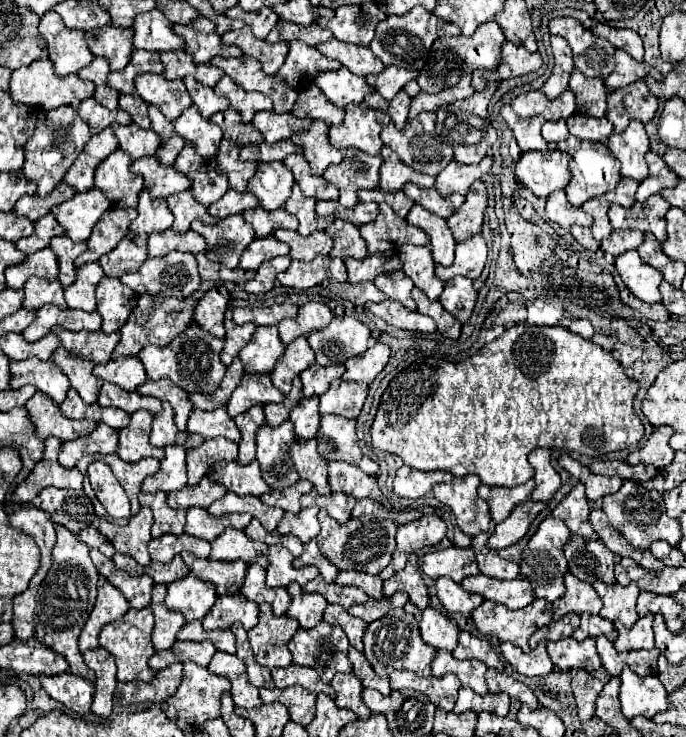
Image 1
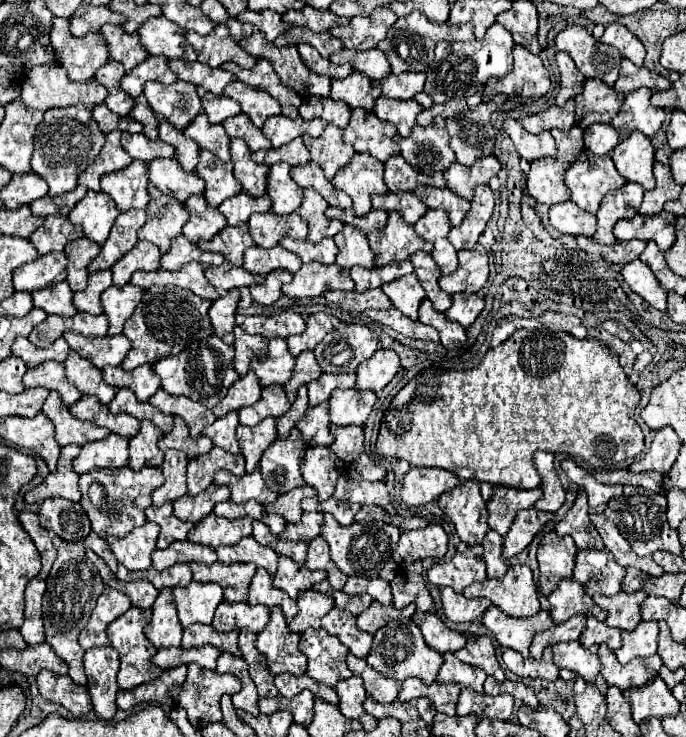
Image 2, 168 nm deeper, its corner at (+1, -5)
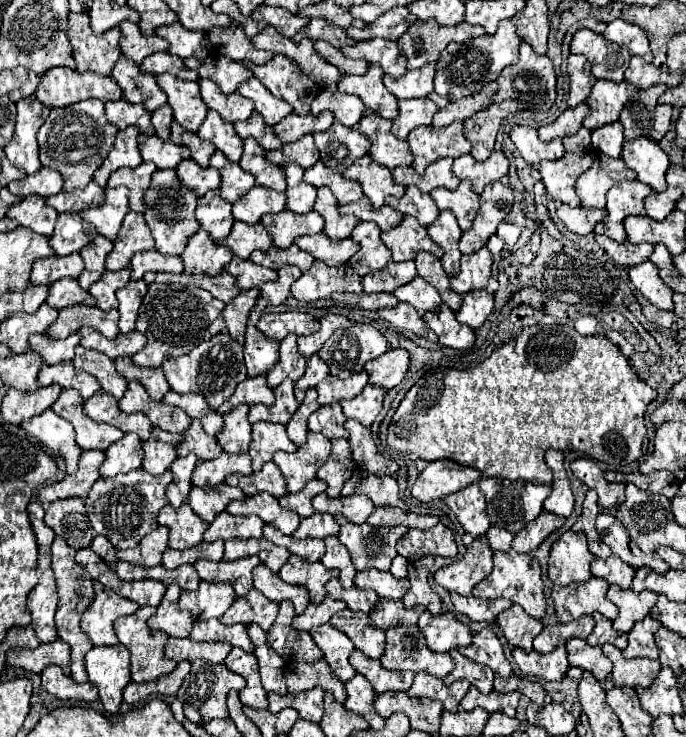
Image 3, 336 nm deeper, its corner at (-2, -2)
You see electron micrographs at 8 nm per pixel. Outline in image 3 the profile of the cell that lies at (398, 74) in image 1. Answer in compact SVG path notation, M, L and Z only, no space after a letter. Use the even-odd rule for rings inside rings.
M432 62L432 64L424 64L418 70L408 70L400 78L384 74L384 86L396 98L422 98L434 90L434 84L432 84L434 74L436 74L436 64Z

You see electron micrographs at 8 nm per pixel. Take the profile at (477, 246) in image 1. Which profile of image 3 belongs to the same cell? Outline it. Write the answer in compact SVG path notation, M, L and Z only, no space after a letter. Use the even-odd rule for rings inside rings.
M480 248L474 254L464 254L460 260L460 274L450 278L450 286L456 294L466 294L476 288L486 288L492 270L492 254L488 248Z

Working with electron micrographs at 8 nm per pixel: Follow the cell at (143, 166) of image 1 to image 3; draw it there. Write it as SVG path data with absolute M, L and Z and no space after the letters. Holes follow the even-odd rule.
M190 158L176 166L176 176L180 184L196 192L196 196L204 196L208 190L216 190L220 186L220 174L214 168L202 168Z

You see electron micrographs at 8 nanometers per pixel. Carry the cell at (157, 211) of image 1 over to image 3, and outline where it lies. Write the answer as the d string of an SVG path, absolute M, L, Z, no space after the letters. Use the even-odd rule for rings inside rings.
M156 170L152 174L152 182L150 188L146 190L144 196L144 204L146 204L146 212L144 218L148 222L148 228L152 230L154 242L156 242L156 250L162 252L164 256L178 256L184 250L184 240L188 236L192 236L192 232L198 230L196 224L196 216L194 216L194 208L196 208L196 194L190 192L188 188L176 188L180 186L176 180L176 172L174 170Z

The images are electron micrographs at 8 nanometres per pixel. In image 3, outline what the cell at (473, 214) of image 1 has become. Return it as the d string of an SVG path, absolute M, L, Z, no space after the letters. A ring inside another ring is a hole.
M492 182L484 188L480 194L480 210L476 214L476 220L470 230L462 232L460 238L460 252L462 254L472 254L480 250L488 238L496 232L496 226L506 218L514 202L514 192L506 182Z

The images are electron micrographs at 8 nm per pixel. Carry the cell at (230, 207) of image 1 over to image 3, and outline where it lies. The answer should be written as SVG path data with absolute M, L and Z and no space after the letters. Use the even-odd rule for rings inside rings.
M256 184L240 200L236 200L232 204L232 214L236 220L242 220L246 224L256 224L256 222L260 222L262 214L280 212L284 208L286 208L284 194Z

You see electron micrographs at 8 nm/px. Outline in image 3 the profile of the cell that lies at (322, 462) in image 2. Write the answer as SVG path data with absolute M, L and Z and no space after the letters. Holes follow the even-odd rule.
M332 440L332 452L330 458L318 468L316 478L324 480L328 484L326 494L330 498L338 498L340 496L340 488L344 486L344 480L348 480L348 476L352 476L354 472L354 460L348 448L348 440Z

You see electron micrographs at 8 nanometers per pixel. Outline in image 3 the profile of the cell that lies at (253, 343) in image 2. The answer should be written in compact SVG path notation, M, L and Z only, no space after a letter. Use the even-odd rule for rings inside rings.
M256 326L246 328L244 364L250 378L266 374L278 362L278 342L272 342Z

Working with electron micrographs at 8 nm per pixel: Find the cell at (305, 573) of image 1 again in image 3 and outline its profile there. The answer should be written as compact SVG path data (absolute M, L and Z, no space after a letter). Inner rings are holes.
M290 556L278 574L288 584L304 586L308 590L312 602L320 602L326 596L326 590L324 590L326 580L338 576L336 570L328 570L322 562L312 564L304 558L298 558L298 556Z

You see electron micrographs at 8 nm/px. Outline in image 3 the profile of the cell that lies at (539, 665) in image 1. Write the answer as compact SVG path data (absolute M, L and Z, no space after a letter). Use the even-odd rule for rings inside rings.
M560 644L554 652L550 654L540 654L540 652L530 652L526 654L522 648L514 648L512 652L514 662L518 664L518 668L534 678L542 678L542 680L560 680L564 678L566 670L568 670L568 660L566 660L566 646Z

